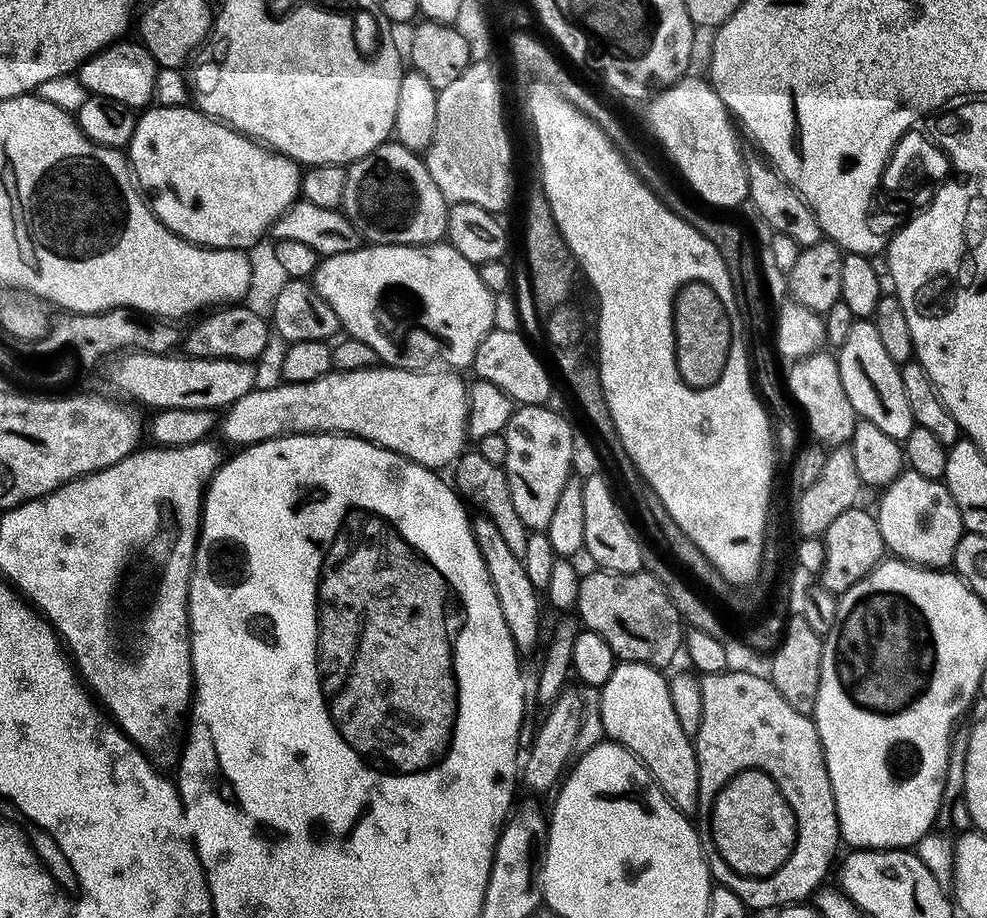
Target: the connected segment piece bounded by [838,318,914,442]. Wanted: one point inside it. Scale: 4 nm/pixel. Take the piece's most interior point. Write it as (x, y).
(872, 381)

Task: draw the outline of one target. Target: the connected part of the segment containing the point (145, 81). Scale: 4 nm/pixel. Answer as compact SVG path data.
M119 40L109 44L85 60L77 69L76 77L91 95L114 98L128 108L142 110L155 99L157 74L160 69L156 59L139 41Z

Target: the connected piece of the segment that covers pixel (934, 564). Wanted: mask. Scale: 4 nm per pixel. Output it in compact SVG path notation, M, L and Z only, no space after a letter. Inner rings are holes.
M905 470L879 494L880 509L875 509L874 515L880 524L885 549L895 559L919 564L921 568L947 569L954 558L958 538L966 531L948 487L940 480Z

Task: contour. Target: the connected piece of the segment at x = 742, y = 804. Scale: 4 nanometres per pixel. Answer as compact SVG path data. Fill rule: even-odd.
M757 768L739 772L719 789L708 823L717 857L742 876L769 876L788 860L796 844L792 807L777 783Z

